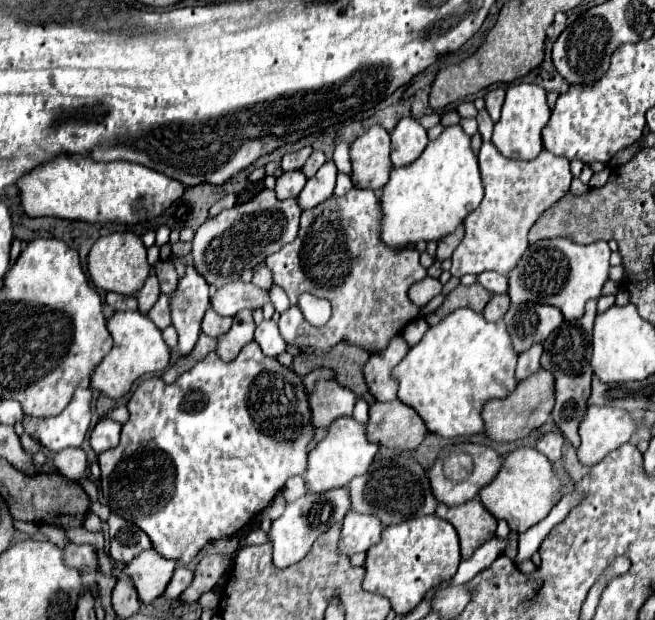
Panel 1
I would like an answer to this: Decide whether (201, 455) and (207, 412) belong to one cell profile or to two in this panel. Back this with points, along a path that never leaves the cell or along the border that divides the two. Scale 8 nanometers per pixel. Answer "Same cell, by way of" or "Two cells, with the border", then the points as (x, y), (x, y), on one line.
Same cell, by way of (204, 434)

